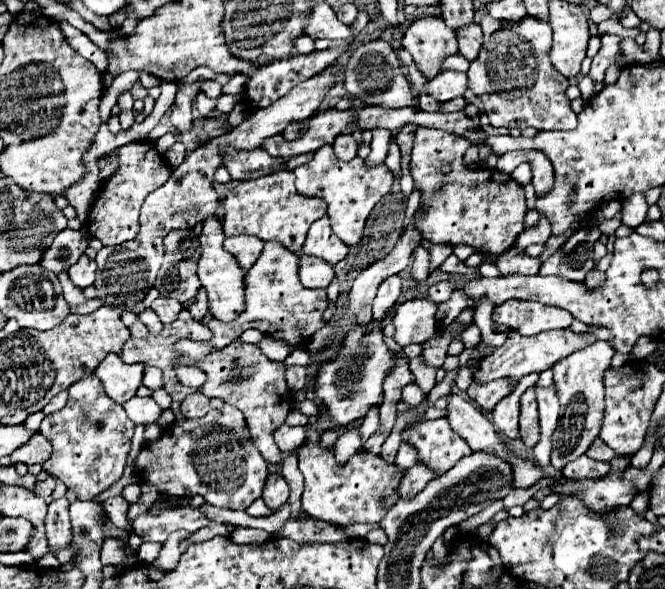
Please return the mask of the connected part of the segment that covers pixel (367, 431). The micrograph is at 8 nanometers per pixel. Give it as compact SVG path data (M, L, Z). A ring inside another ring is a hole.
M371 408L367 413L367 416L363 419L360 426L360 435L361 435L361 449L364 448L364 444L367 439L374 434L375 431L379 428L380 418L379 418L379 408Z

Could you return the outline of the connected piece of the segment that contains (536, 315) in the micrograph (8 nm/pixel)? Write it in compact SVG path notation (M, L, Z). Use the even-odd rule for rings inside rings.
M507 300L505 304L495 306L493 320L497 324L505 324L507 328L523 332L525 336L531 336L545 330L565 329L571 326L573 316L567 310L541 302Z

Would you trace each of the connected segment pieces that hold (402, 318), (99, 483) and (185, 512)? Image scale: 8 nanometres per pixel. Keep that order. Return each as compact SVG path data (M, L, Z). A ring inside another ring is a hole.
M425 298L397 304L395 316L393 316L395 342L399 346L423 344L431 336L435 336L439 332L435 312L437 312L437 304Z
M91 374L69 388L65 408L43 418L39 432L53 444L53 454L43 470L65 482L77 500L93 500L123 476L133 428L135 424L125 416L123 406L115 404L105 394L101 380Z
M165 508L159 516L153 516L151 512L145 512L133 520L133 528L137 536L151 542L165 542L171 532L175 530L187 530L189 534L195 534L197 530L213 524L201 510L193 508Z

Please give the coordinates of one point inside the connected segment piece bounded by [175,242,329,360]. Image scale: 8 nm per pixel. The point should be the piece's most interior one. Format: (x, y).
(277, 304)

